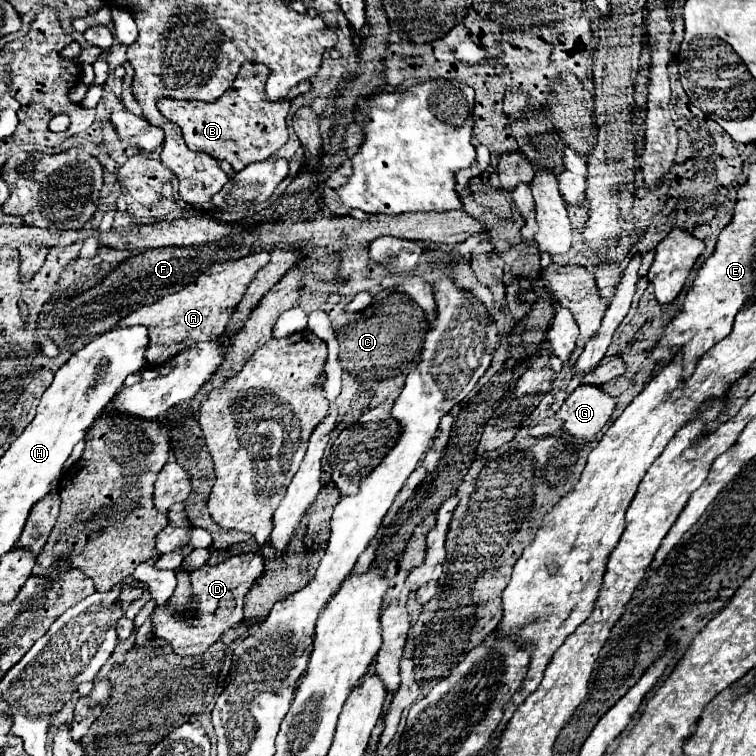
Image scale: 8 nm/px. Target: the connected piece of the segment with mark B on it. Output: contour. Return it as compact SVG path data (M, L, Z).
M246 61L234 81L234 85L214 103L200 103L200 101L176 101L176 99L158 99L160 113L176 123L182 129L184 141L188 149L208 153L216 159L224 159L232 165L238 173L246 165L268 159L274 155L286 141L288 141L288 127L286 115L290 109L288 99L268 101L264 95L264 85L268 79L270 69L266 65Z

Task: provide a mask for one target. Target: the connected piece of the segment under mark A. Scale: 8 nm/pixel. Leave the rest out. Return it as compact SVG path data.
M258 251L250 253L248 257L236 259L236 261L226 261L226 263L216 263L208 267L192 285L184 287L182 291L168 295L154 305L144 305L142 309L136 309L128 317L124 317L118 327L124 325L146 325L150 329L150 345L154 349L148 349L146 361L150 365L146 367L158 367L166 363L168 359L176 357L184 347L190 343L198 341L212 341L218 339L224 333L224 327L234 311L234 307L240 303L244 297L248 285L254 281L256 273L268 265L268 251Z

